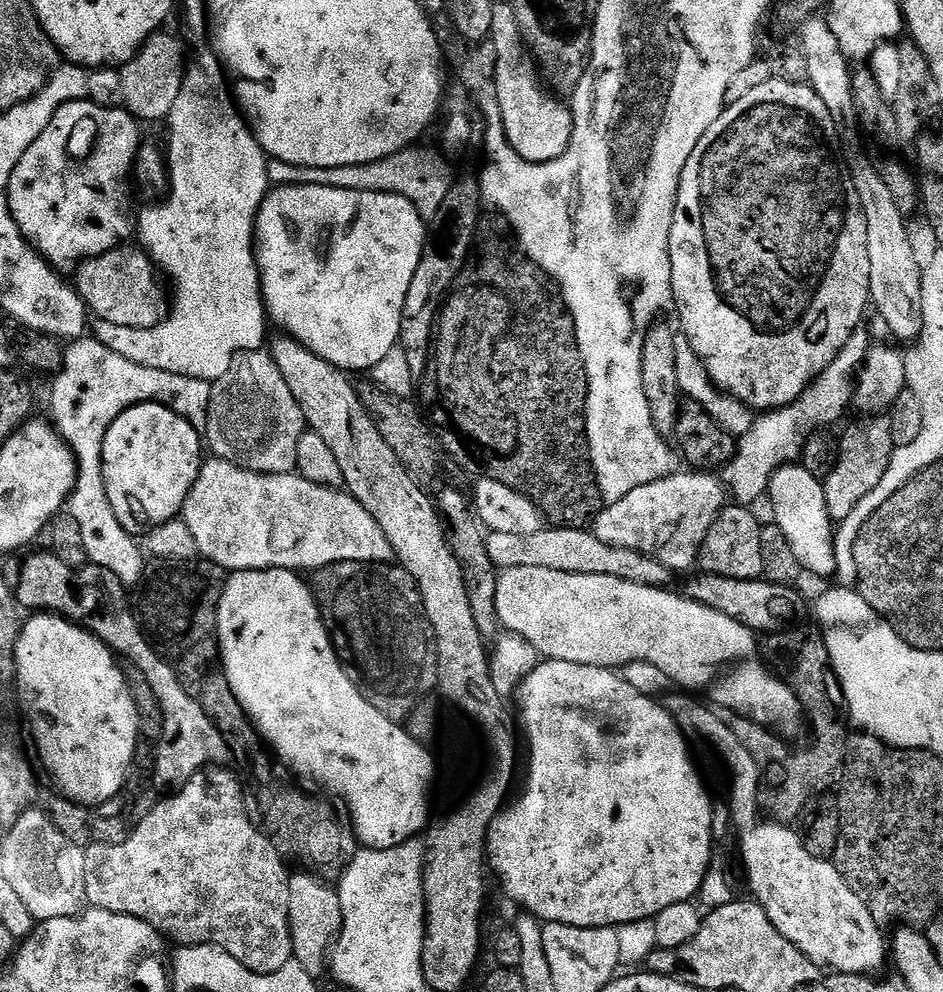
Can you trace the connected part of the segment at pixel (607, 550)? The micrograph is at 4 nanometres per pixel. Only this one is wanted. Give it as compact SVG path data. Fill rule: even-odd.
M541 526L538 534L488 532L484 544L486 560L492 563L496 570L514 566L542 566L543 569L566 571L574 575L610 575L613 578L622 578L626 582L634 582L640 586L665 589L671 585L669 583L674 579L672 569L662 566L657 560L641 552L610 546L584 528Z

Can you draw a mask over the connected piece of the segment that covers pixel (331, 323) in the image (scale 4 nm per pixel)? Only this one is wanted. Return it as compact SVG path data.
M288 184L285 188L273 187L265 196L262 206L256 215L256 234L254 247L256 259L260 266L260 287L264 294L264 306L267 315L293 340L306 346L314 354L318 354L326 362L336 368L342 368L355 374L363 368L374 370L386 354L397 347L400 339L399 320L402 314L406 292L410 289L411 279L418 269L419 260L423 256L426 243L426 220L418 214L418 210L401 196L382 194L381 192L363 192L362 190L338 190L329 184Z

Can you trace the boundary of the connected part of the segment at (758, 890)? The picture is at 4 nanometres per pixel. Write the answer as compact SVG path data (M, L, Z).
M736 756L736 760L732 760L732 768L740 772L740 780L736 780L736 786L730 792L732 820L740 831L740 860L744 863L744 872L748 875L749 886L752 887L751 895L762 906L762 910L766 910L770 923L813 964L834 972L849 972L855 976L879 973L876 971L883 966L884 956L886 960L886 936L884 940L880 933L883 932L881 925L877 924L858 894L850 890L831 859L821 858L809 850L803 839L795 831L792 833L788 829L791 827L787 823L756 824L756 780L752 775L757 774L758 766L748 764L744 756Z

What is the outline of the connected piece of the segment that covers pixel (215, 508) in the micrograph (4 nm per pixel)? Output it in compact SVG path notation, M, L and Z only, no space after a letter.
M208 458L201 463L198 478L184 503L182 519L184 525L190 530L190 534L194 536L197 553L201 557L205 556L206 559L213 560L220 568L228 568L229 573L249 572L250 570L262 570L263 568L287 568L290 572L305 574L304 572L310 571L309 573L311 573L313 570L319 570L338 562L362 562L363 564L373 565L385 559L386 541L382 526L378 526L378 522L368 513L366 506L362 506L354 497L348 495L347 491L323 488L322 485L310 482L306 477L299 474L267 476L257 472L247 472L237 464L231 464L219 458Z

